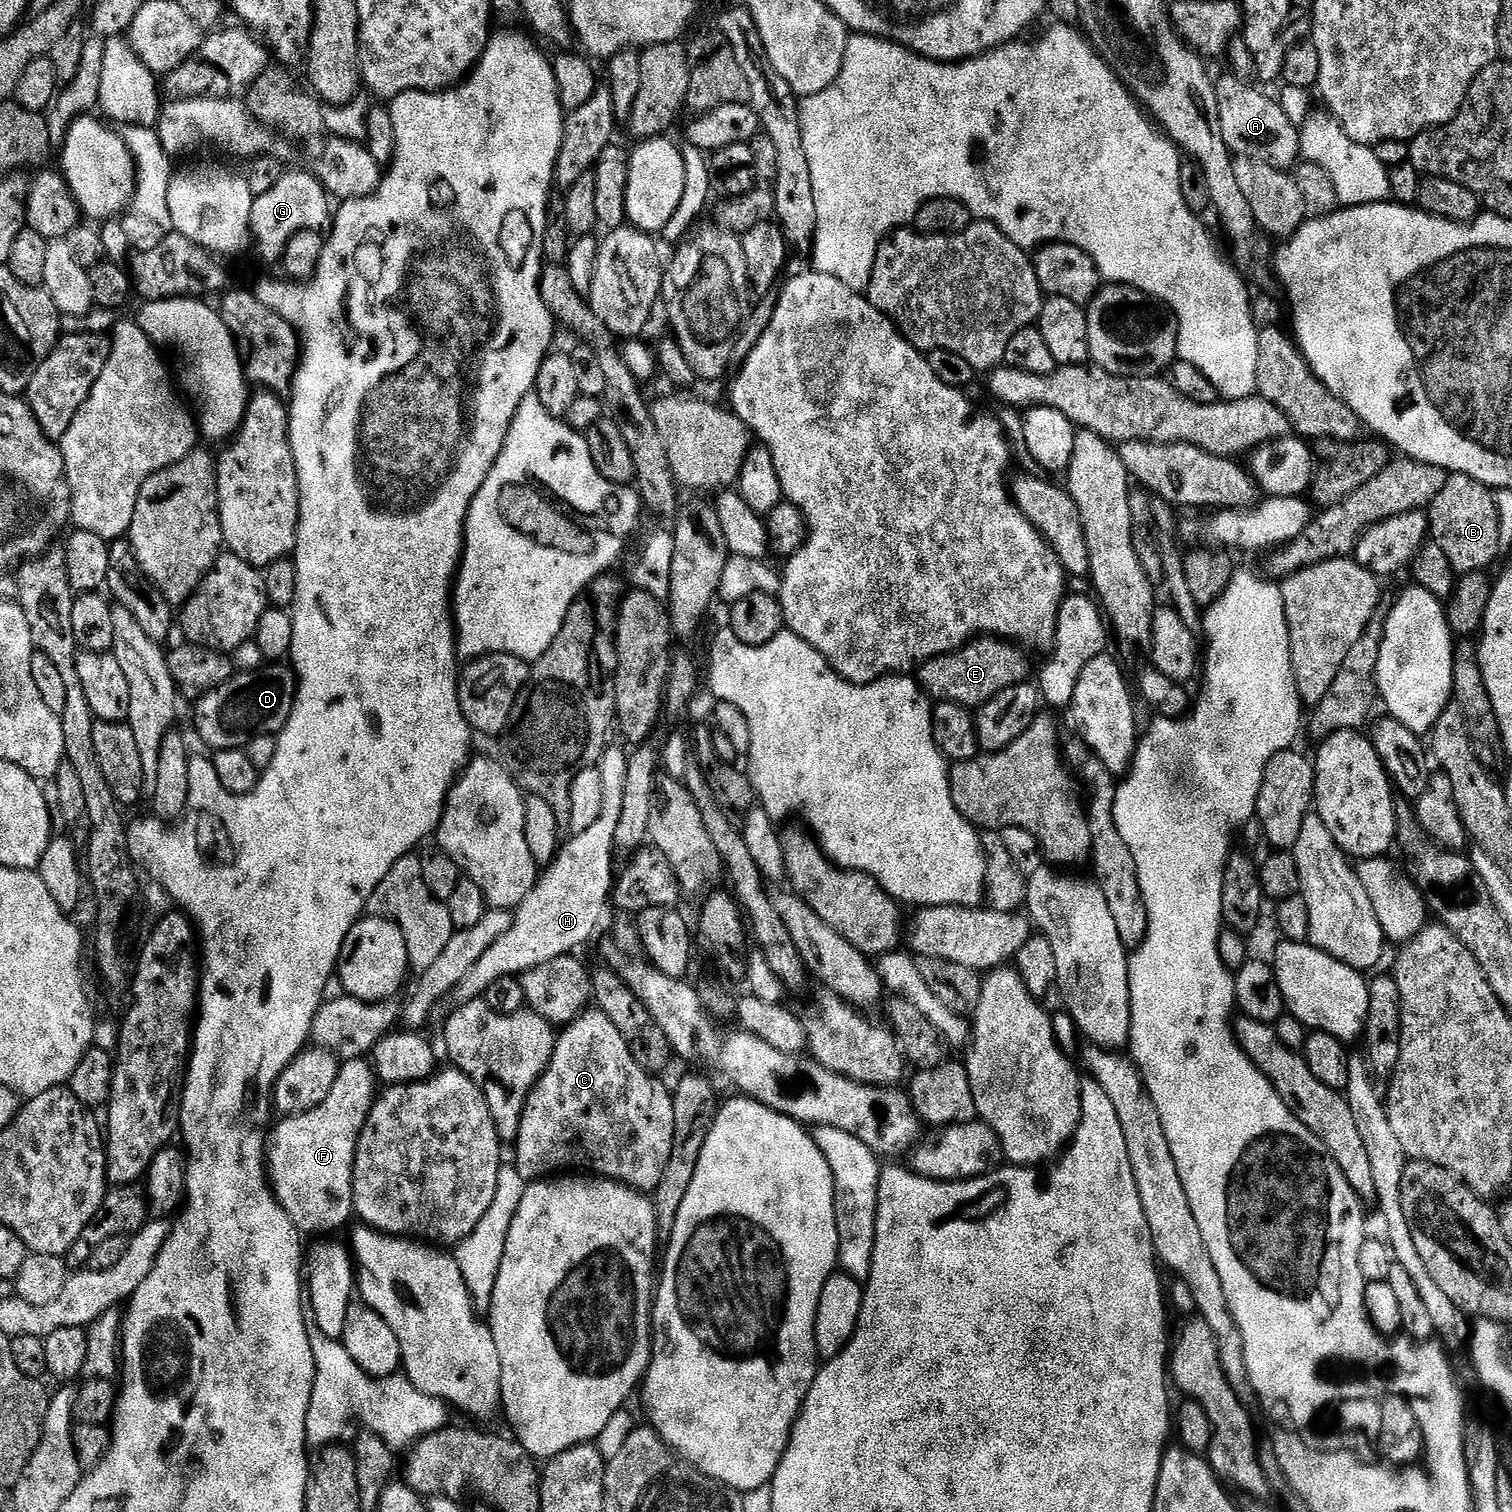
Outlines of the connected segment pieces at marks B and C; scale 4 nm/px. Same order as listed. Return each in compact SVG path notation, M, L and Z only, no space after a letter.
M1459 474L1449 475L1446 486L1442 486L1442 494L1434 498L1434 502L1427 509L1428 526L1431 539L1438 546L1442 546L1442 554L1450 560L1452 571L1457 574L1466 572L1482 572L1491 569L1496 556L1501 555L1499 548L1499 512L1496 505L1496 492L1469 476Z
M595 1006L589 1007L577 1020L563 1025L562 1031L557 1035L550 1066L544 1071L540 1081L533 1086L528 1101L524 1103L522 1122L518 1126L514 1147L516 1147L514 1167L518 1170L518 1174L522 1174L522 1178L526 1182L552 1178L557 1174L567 1173L564 1172L567 1168L576 1168L572 1170L583 1170L585 1173L595 1174L605 1180L615 1180L617 1184L624 1184L638 1192L651 1194L655 1192L658 1182L662 1182L662 1170L666 1170L666 1162L670 1162L670 1150L674 1150L674 1106L669 1085L664 1085L660 1078L647 1072L637 1062L634 1054L630 1054L630 1046L626 1046L626 1038L622 1038L622 1034L618 1034L618 1026L614 1026L614 1022L610 1022L610 1018L606 1018L606 1014L602 1014L600 1009Z

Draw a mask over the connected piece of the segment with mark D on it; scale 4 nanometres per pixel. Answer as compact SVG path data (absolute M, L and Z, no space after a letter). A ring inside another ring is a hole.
M272 662L268 668L260 668L257 672L237 671L222 686L210 690L205 696L195 701L196 732L209 744L209 749L244 748L259 736L276 736L286 726L290 714L294 710L298 677L291 667L284 662Z

